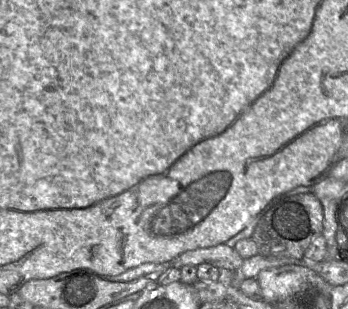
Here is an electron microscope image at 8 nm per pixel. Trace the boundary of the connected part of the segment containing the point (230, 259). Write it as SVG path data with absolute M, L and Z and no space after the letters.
M222 243L212 247L186 251L172 261L172 266L181 268L184 265L198 266L202 263L209 263L219 269L240 272L243 261L244 259L234 247Z

